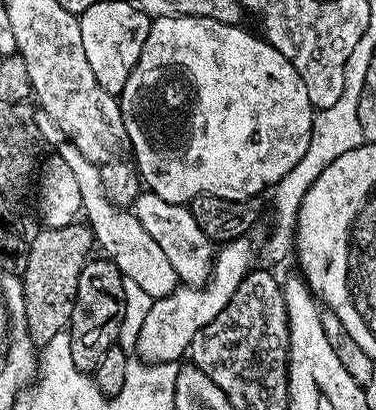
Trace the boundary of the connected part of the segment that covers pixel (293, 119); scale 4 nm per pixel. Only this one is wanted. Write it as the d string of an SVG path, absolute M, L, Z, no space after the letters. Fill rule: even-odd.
M160 16L152 19L151 29L143 39L141 58L137 58L137 66L129 74L125 82L125 90L118 96L121 118L125 122L127 131L126 143L131 144L135 151L133 163L139 169L142 183L150 192L159 195L166 202L190 205L193 198L198 196L216 196L222 200L249 200L258 197L259 192L270 189L279 183L289 170L301 162L305 150L309 150L311 137L311 122L313 109L309 102L309 93L305 91L305 82L301 82L301 74L293 70L289 58L281 54L272 44L267 43L262 35L246 32L239 24L222 24L213 18L197 18L196 16L182 16L181 18L165 18Z

